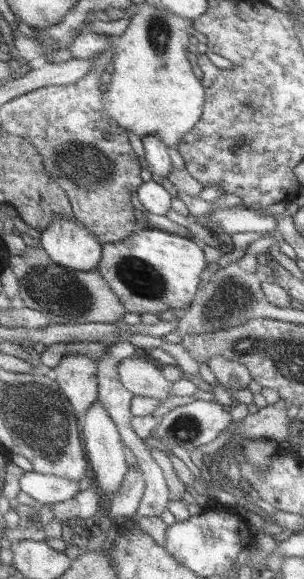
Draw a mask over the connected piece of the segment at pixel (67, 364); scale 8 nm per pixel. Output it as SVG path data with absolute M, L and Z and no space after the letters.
M65 355L51 370L61 393L80 417L98 400L98 367L96 362L83 355Z

